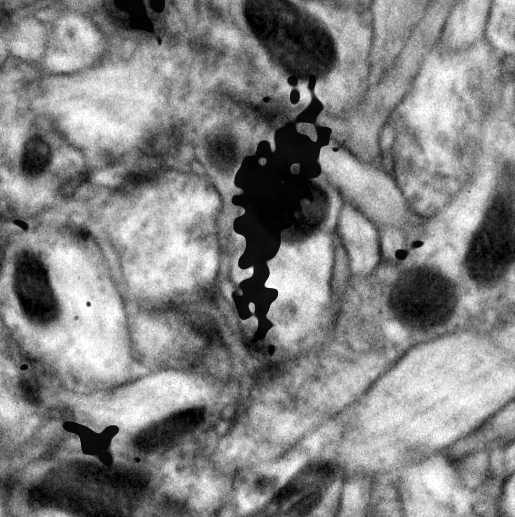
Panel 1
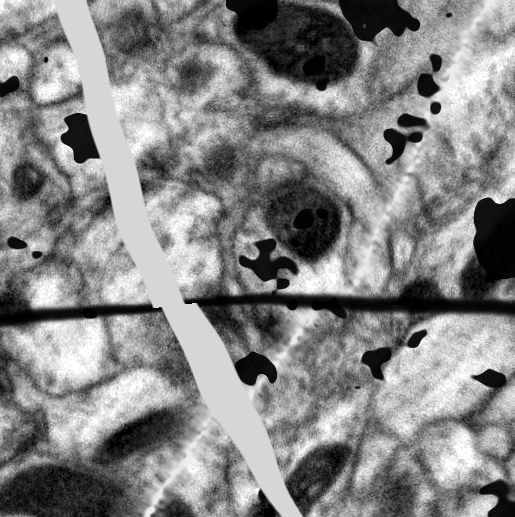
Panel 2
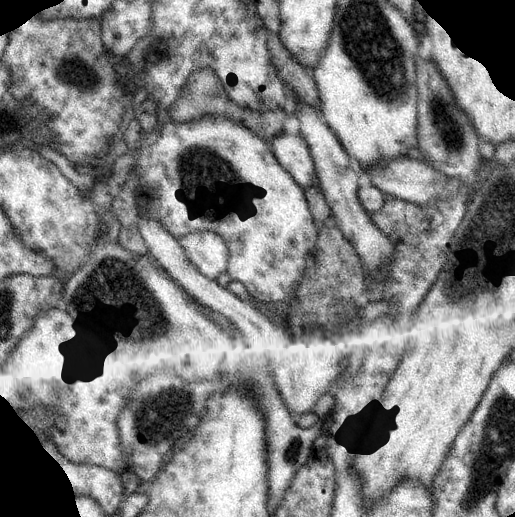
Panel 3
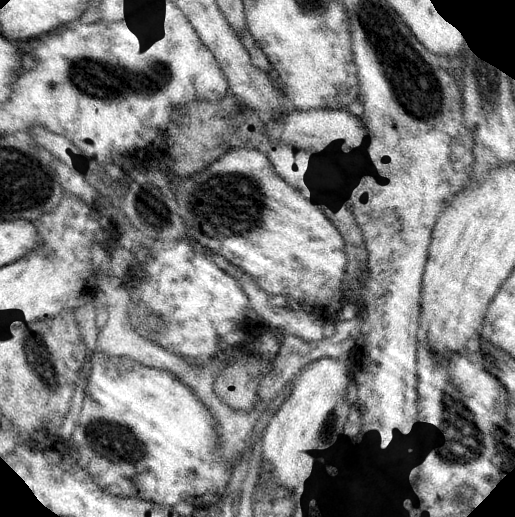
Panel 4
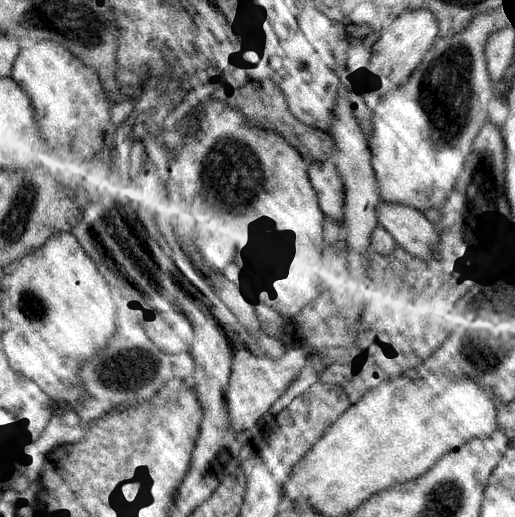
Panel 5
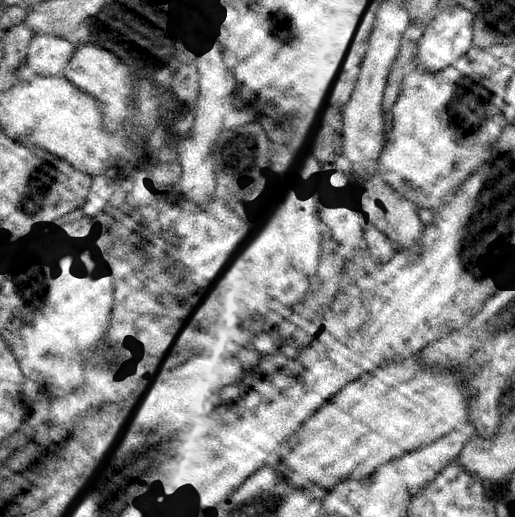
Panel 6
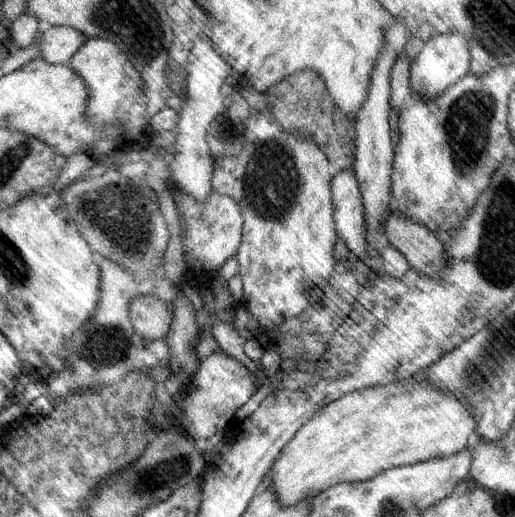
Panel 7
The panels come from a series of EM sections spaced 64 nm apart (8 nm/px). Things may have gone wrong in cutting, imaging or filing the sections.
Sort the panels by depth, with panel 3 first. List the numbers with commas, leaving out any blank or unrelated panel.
3, 5, 7, 6, 4, 1, 2

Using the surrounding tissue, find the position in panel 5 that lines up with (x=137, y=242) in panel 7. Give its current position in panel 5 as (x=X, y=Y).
(x=142, y=267)

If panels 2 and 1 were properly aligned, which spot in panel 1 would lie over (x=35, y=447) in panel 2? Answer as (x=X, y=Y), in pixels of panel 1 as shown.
(x=64, y=443)

